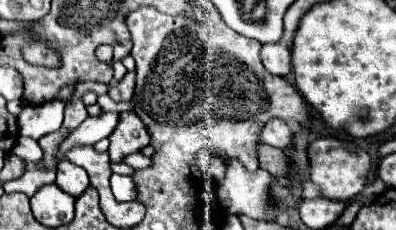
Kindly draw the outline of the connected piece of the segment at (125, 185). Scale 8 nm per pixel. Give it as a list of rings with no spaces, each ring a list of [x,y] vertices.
[[[112,174],[110,178],[110,186],[114,192],[114,198],[118,202],[130,202],[136,198],[136,190],[134,190],[134,182],[130,176],[120,176],[120,174]]]

